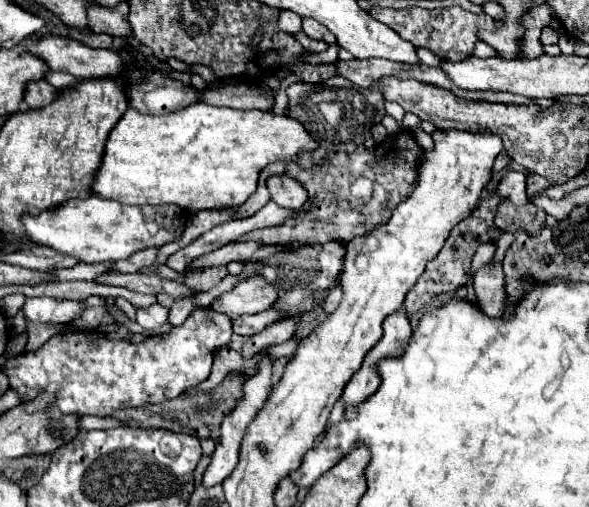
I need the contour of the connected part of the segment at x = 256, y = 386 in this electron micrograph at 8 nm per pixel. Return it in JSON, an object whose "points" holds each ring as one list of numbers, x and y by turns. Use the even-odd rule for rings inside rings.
{"points":[[265,358,259,364,257,372,247,378,243,392,245,394,237,402,235,410,229,416,225,416,225,420,221,424,221,436,215,440,215,452,211,454,211,464,207,466,207,470,203,474,203,486,205,488,211,488,215,484,221,484,235,470,235,466,239,464,239,446,241,446,241,440,243,440,243,436,247,432,247,426,255,420,257,412,263,408,263,404,265,404,265,400,267,400,267,396,271,392,271,360,269,358]]}

